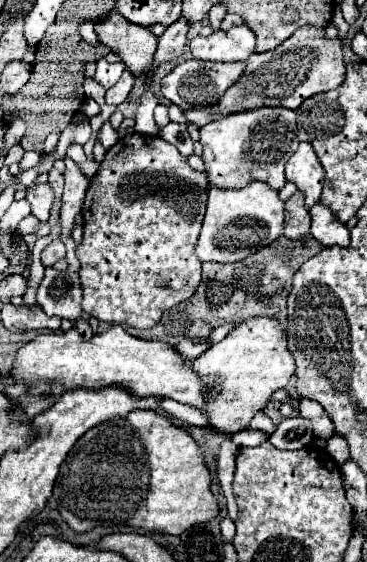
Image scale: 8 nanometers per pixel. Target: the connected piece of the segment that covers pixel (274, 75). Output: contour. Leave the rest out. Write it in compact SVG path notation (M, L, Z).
M310 24L300 26L288 40L284 40L278 48L270 50L264 54L266 62L260 62L260 54L250 54L248 62L246 62L246 74L226 92L226 96L222 96L218 102L214 102L216 108L202 108L202 110L190 110L184 112L188 122L194 122L198 128L206 126L212 120L218 120L230 112L238 112L238 110L252 110L258 106L282 106L282 108L292 108L296 110L302 100L318 94L318 92L326 92L326 90L334 90L336 86L342 84L344 80L344 60L342 60L342 44L340 40L324 40L322 36L322 28L314 28Z

